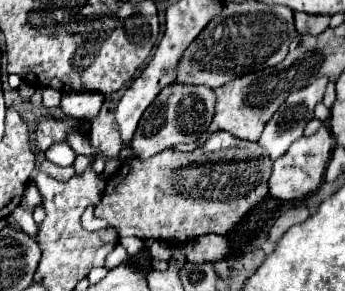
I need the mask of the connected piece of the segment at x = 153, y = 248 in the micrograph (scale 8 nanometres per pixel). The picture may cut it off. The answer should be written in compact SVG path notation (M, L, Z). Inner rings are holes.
M152 241L150 243L150 255L160 261L170 261L170 245L166 241Z

